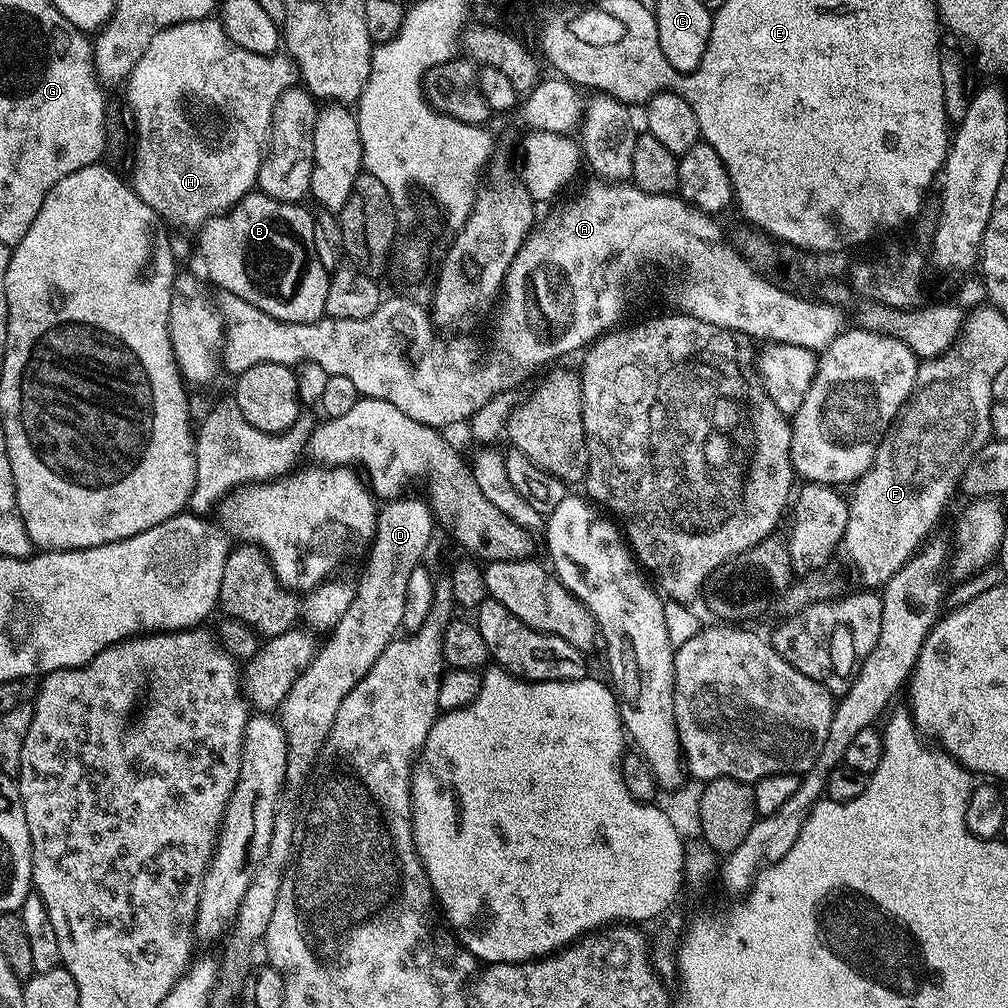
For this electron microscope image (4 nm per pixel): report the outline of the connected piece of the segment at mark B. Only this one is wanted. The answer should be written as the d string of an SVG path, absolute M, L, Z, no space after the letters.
M253 190L241 198L233 208L211 216L199 229L198 256L208 271L208 276L217 284L220 292L229 292L250 306L258 306L270 318L282 322L315 324L325 319L326 290L330 269L318 262L318 250L314 250L314 216L300 208L299 203L282 202L270 198L265 192Z

